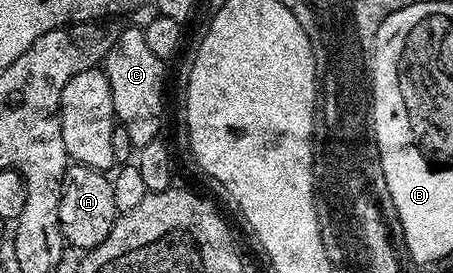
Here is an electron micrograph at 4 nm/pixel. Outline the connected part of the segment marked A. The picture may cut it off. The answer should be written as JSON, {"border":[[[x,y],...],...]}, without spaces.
{"border":[[[71,163],[64,174],[60,194],[60,230],[69,247],[89,250],[100,246],[118,221],[120,213],[112,198],[112,180],[105,172],[97,172],[83,164]]]}

